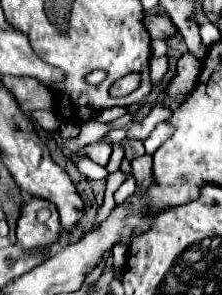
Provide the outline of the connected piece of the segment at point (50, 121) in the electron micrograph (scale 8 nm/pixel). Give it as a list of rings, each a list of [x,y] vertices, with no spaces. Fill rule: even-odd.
[[[36,110],[31,113],[31,117],[45,131],[55,131],[60,128],[60,118],[55,111]]]

